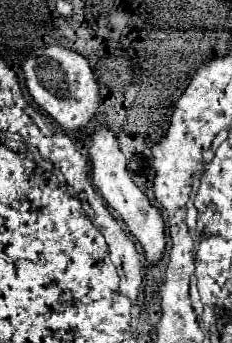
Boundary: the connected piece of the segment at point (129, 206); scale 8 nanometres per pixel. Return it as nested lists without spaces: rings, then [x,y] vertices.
[[[101,126],[93,134],[93,140],[91,140],[91,146],[89,146],[89,156],[91,156],[91,162],[93,162],[93,184],[99,188],[99,192],[107,200],[107,204],[121,216],[121,220],[127,224],[129,232],[143,246],[147,266],[155,266],[163,258],[163,252],[165,252],[163,216],[155,206],[151,206],[149,198],[135,186],[135,182],[127,174],[125,156],[119,150],[119,142],[117,142],[115,134],[107,126]]]

